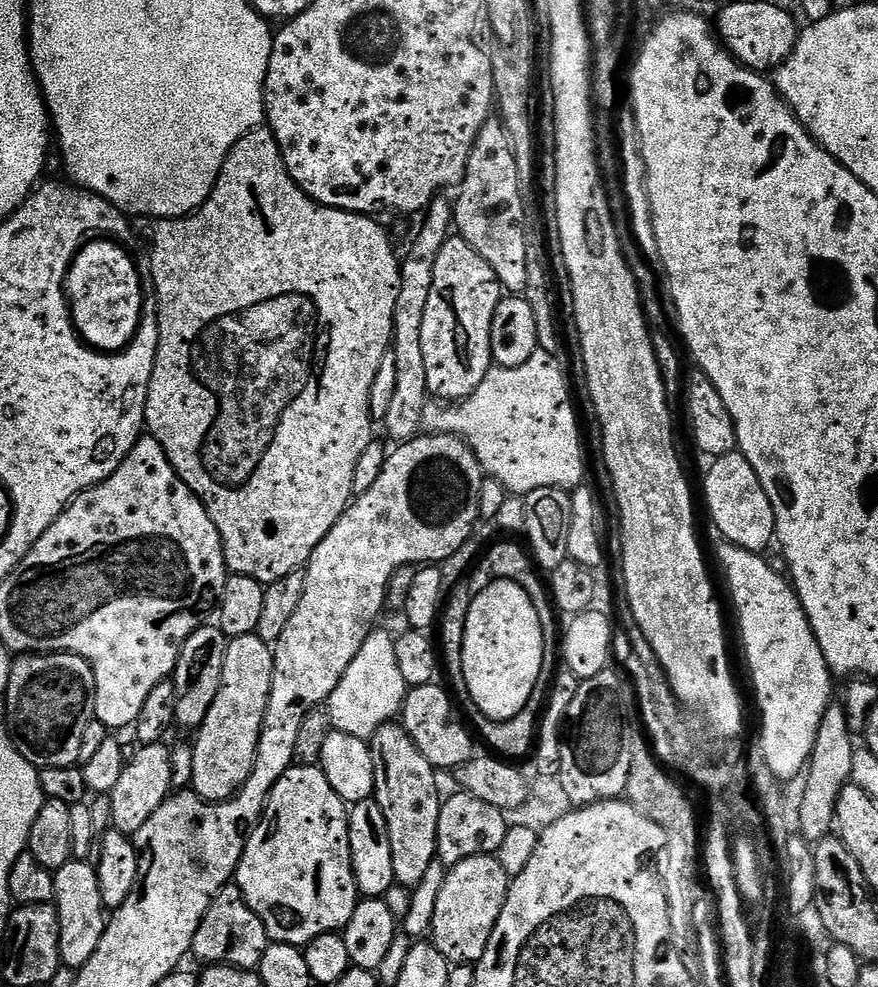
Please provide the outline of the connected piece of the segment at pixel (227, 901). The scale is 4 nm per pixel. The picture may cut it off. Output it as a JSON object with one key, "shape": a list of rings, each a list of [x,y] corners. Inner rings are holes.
{"shape":[[[225,886],[212,899],[212,905],[194,934],[191,955],[200,960],[208,960],[204,962],[209,965],[222,963],[227,964],[229,968],[256,970],[259,969],[269,943],[263,922],[252,913],[239,888]]]}

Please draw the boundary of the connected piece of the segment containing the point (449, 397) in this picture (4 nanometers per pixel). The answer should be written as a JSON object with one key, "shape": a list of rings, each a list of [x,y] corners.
{"shape":[[[459,234],[453,235],[444,243],[442,250],[438,254],[438,258],[434,262],[434,282],[430,286],[430,298],[426,302],[426,310],[422,314],[422,362],[426,362],[426,382],[428,383],[428,391],[437,401],[459,402],[465,400],[467,396],[474,394],[474,390],[478,390],[482,378],[486,378],[488,371],[493,368],[492,323],[494,322],[496,307],[500,305],[501,299],[502,289],[500,287],[500,280],[494,274],[494,270],[459,236]]]}

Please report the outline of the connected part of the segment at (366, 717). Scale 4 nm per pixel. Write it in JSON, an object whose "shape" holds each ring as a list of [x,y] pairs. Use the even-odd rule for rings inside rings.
{"shape":[[[373,629],[329,696],[326,710],[331,727],[352,737],[371,739],[381,725],[389,723],[403,709],[407,693],[408,685],[398,667],[395,637]]]}

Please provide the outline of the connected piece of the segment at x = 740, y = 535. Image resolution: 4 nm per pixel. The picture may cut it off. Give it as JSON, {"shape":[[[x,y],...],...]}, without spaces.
{"shape":[[[738,450],[717,456],[709,464],[712,465],[704,476],[704,500],[717,530],[722,534],[720,536],[748,551],[763,553],[763,548],[773,543],[776,519],[770,498],[766,498],[766,490],[762,490],[762,482],[758,474],[754,474],[754,466],[750,466],[748,459]]]}

